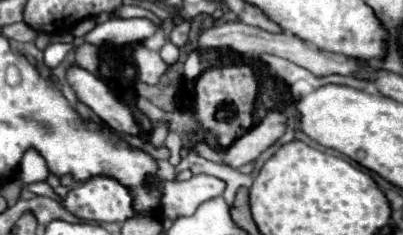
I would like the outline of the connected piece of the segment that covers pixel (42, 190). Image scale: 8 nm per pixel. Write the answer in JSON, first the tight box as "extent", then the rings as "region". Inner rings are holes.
{"extent":[25,181,62,202],"region":[[[46,181],[32,183],[26,185],[25,188],[36,195],[50,197],[56,199],[59,202],[62,202],[62,198],[54,192],[54,189]]]}

